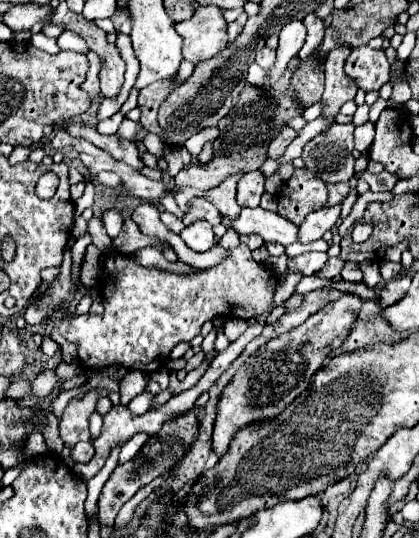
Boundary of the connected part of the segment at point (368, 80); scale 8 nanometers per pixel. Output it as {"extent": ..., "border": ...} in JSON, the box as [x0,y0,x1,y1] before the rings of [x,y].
{"extent":[344,45,390,91],"border":[[[360,45],[352,49],[346,59],[344,71],[362,91],[378,91],[384,83],[390,81],[390,67],[382,49],[372,49]]]}

